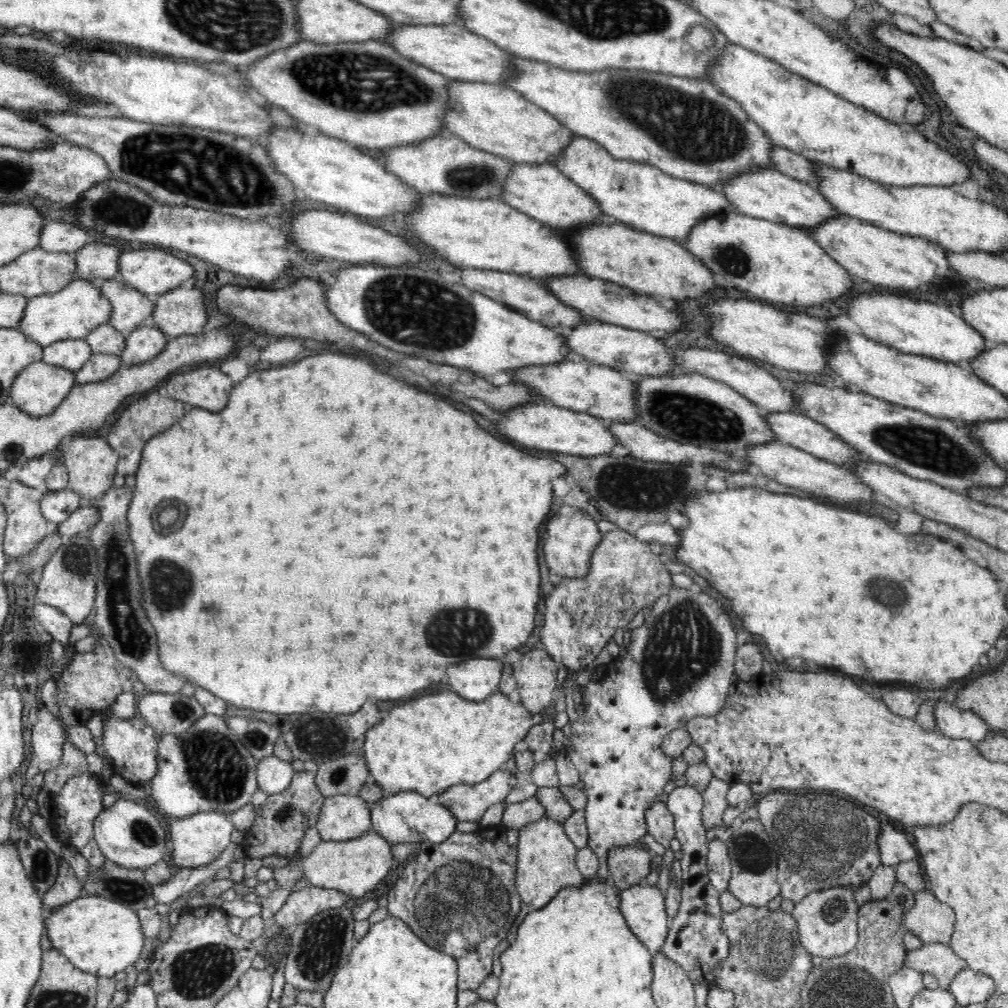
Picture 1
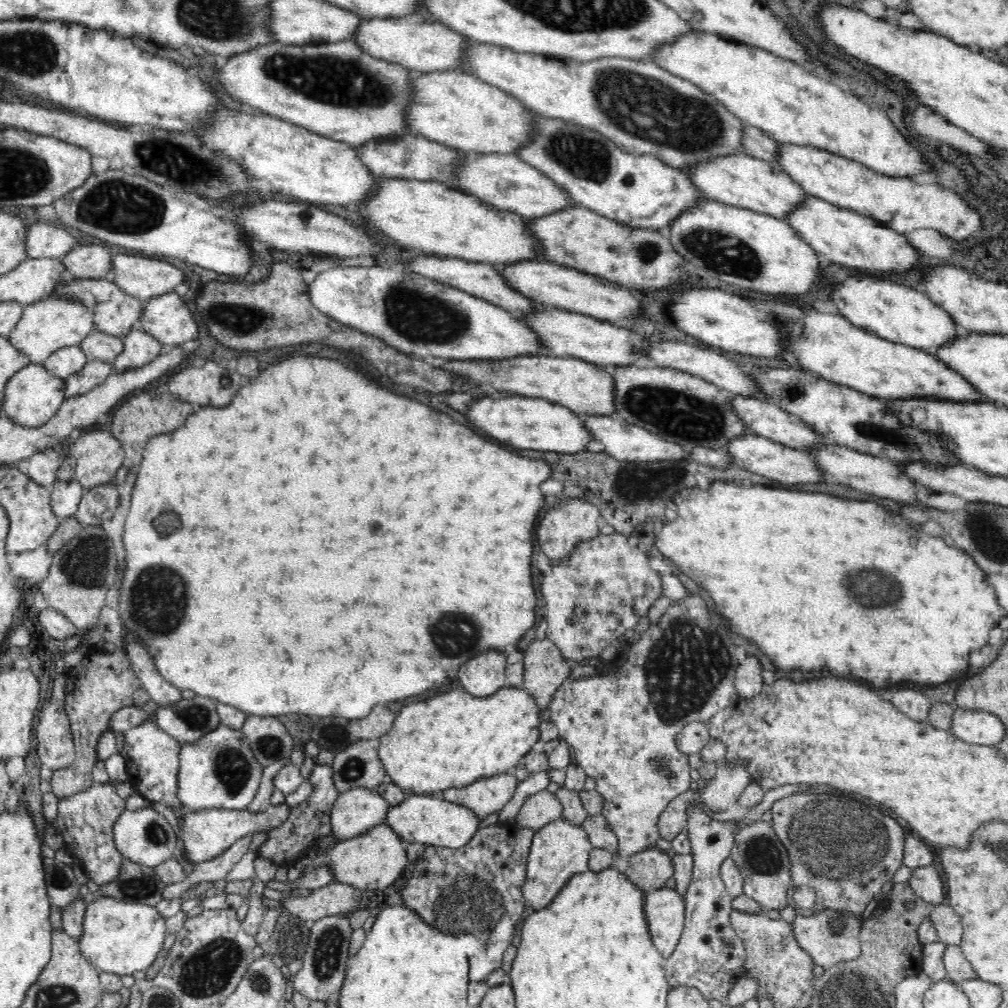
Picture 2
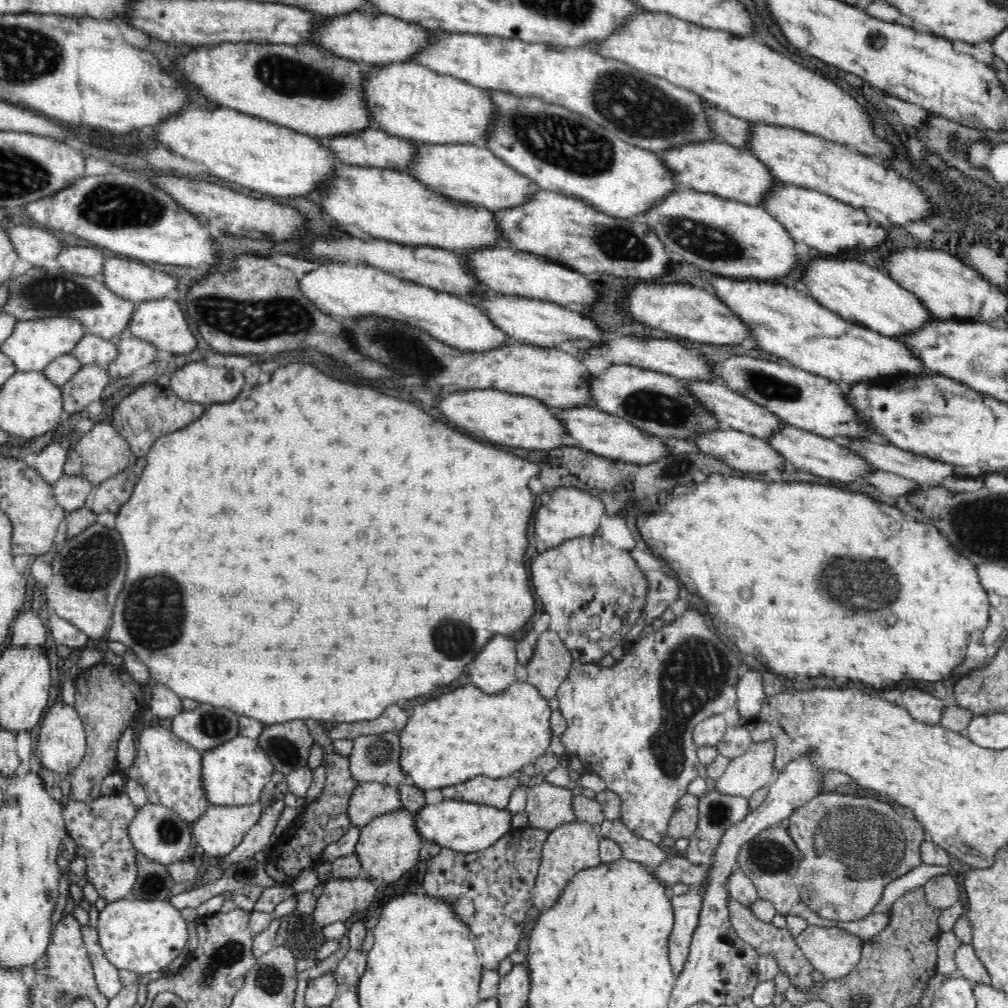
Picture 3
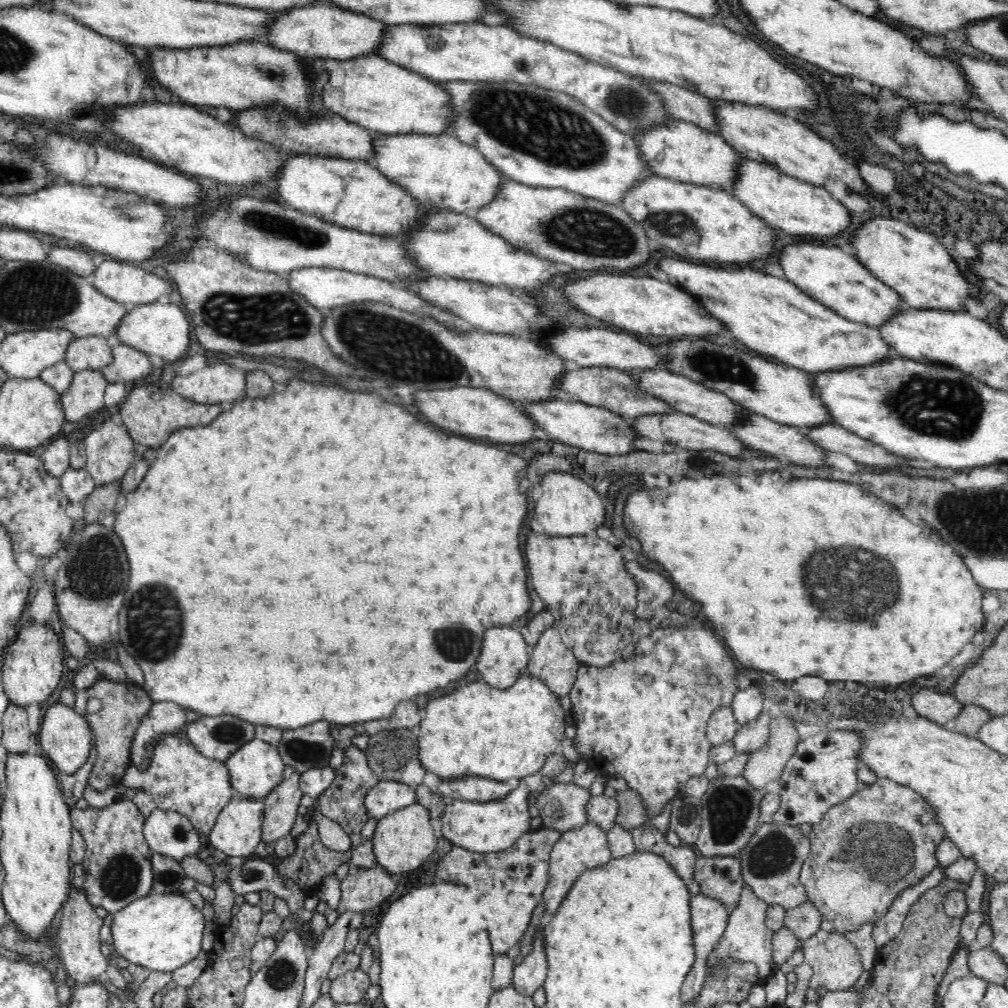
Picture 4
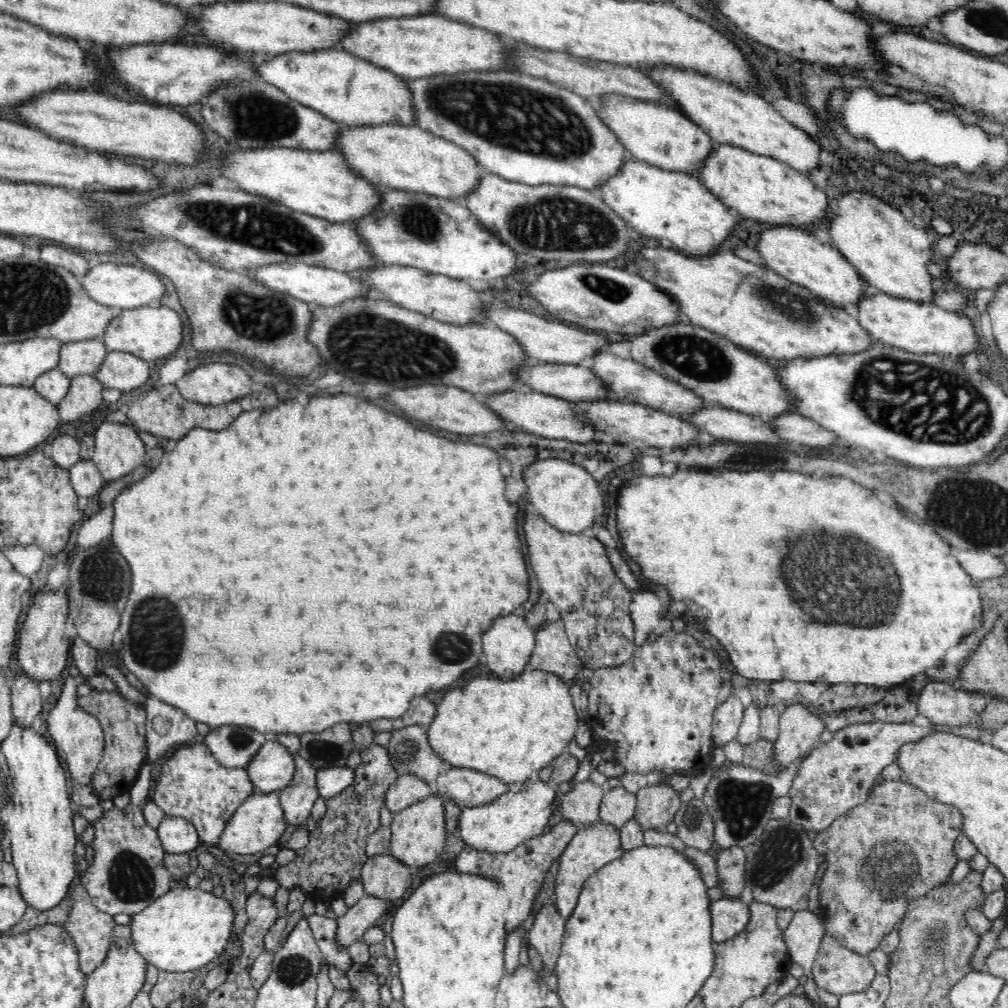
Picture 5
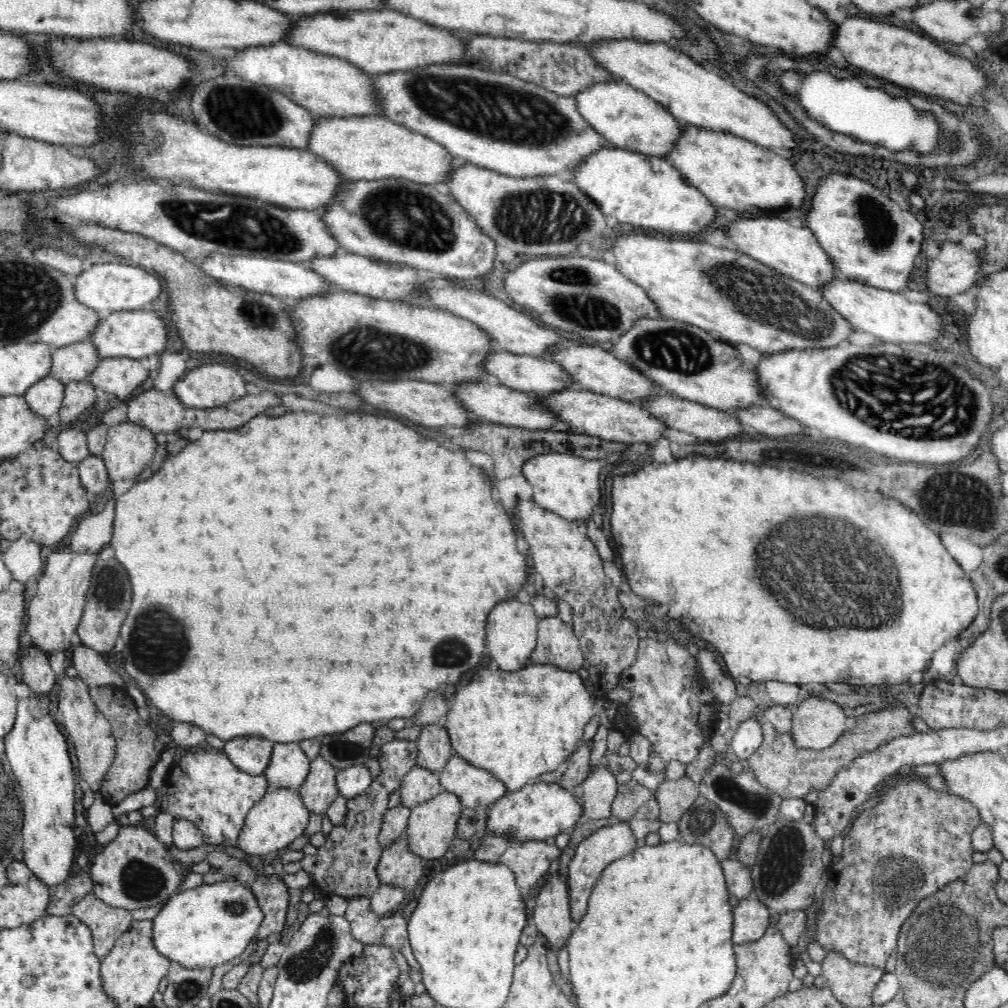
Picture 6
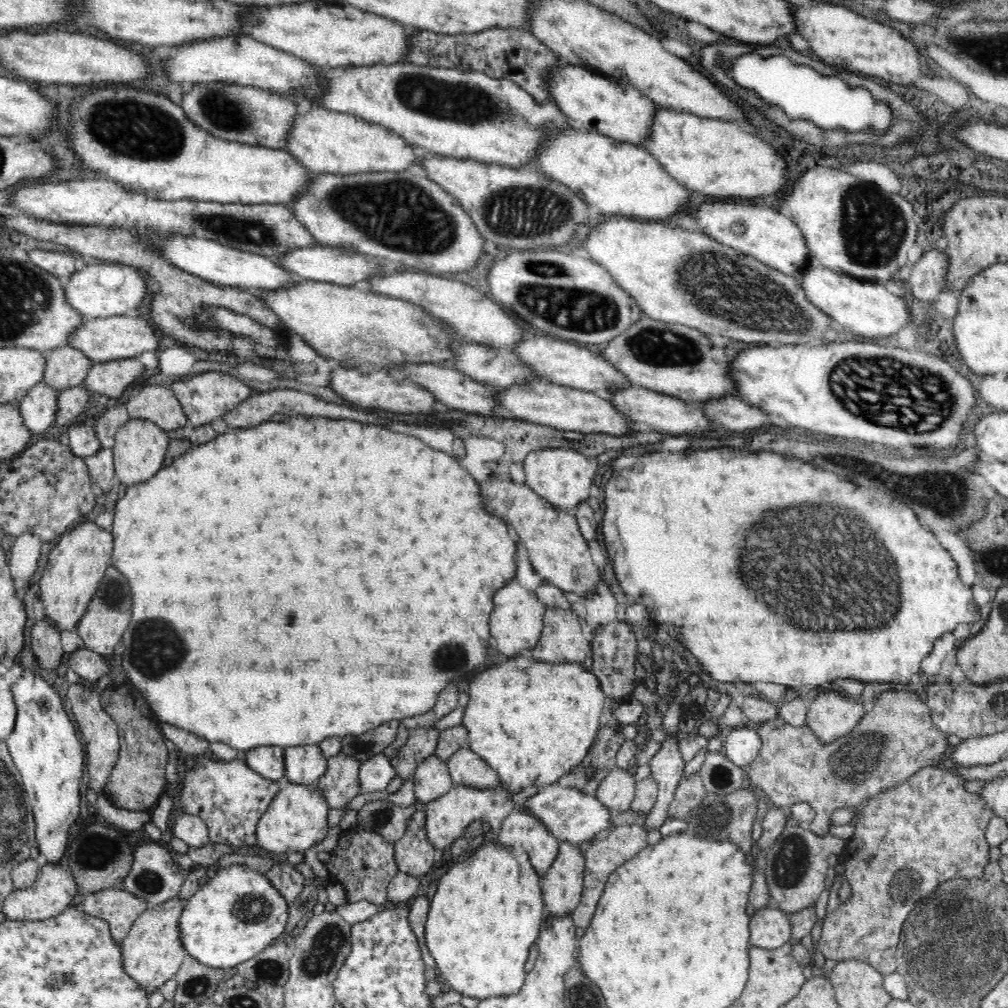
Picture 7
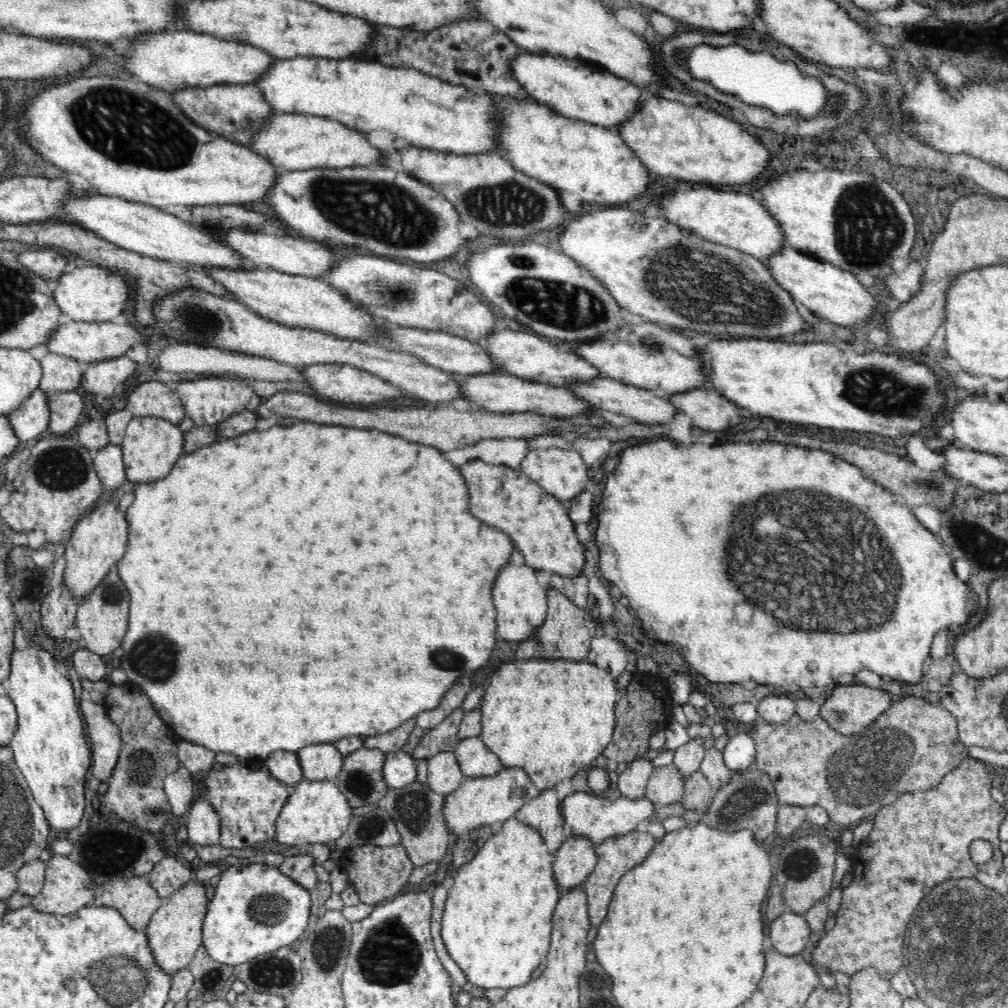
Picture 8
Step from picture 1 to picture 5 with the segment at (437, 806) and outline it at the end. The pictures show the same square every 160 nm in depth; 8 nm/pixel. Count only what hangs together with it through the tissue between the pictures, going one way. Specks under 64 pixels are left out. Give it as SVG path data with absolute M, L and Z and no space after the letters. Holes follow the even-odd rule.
M536 777L528 779L516 793L505 792L479 807L462 807L459 810L457 829L466 846L488 853L510 852L532 837L544 834L544 828L554 814L554 805L557 807L558 794L555 785Z

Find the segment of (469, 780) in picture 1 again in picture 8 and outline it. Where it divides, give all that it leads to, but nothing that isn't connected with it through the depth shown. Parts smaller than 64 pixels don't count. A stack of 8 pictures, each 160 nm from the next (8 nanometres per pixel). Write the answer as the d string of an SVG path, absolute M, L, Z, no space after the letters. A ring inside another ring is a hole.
M516 659L513 660L513 663L501 664L491 675L491 681L485 690L480 705L480 711L482 711L482 732L480 732L479 738L482 739L482 743L488 749L494 752L502 766L506 768L522 768L530 777L531 782L540 790L545 791L546 789L552 789L556 782L562 782L564 778L572 778L576 772L589 768L593 761L602 754L605 746L610 744L612 732L614 732L614 720L616 720L615 705L618 699L619 692L616 679L610 674L610 671L598 668L598 666L591 662L570 662L570 660L564 659Z

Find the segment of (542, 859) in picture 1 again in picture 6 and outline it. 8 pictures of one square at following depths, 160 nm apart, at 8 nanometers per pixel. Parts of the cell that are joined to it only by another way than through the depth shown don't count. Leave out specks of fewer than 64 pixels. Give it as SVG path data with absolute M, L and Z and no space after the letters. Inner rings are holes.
M618 823L608 827L601 827L586 840L579 843L575 849L575 855L569 863L568 873L565 876L567 886L567 902L570 903L570 912L573 921L582 920L587 911L587 901L590 898L591 889L598 881L602 870L614 860L618 860L627 854L635 852L639 848L638 839L634 837L628 823Z

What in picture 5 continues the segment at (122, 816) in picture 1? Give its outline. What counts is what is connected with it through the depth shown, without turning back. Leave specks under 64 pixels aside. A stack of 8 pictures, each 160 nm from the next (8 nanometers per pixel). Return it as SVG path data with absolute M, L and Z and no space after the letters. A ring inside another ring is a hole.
M166 816L155 831L164 852L180 855L200 849L201 842L196 827L185 818Z

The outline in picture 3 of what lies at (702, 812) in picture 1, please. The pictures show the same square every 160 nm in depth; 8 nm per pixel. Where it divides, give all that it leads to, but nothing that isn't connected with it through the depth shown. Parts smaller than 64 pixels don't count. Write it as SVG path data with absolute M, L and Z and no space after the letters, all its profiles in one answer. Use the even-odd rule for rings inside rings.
M754 742L744 754L727 762L726 770L716 779L714 790L722 795L749 798L762 786L774 780L771 771L773 744Z

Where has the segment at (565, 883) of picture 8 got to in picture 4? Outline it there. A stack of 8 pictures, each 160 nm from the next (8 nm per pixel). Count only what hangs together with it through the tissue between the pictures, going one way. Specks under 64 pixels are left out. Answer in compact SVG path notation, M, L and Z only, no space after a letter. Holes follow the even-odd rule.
M540 930L533 943L533 951L527 957L523 957L519 965L514 966L511 986L518 994L532 997L537 988L543 986L546 972L547 964L543 956L543 938Z

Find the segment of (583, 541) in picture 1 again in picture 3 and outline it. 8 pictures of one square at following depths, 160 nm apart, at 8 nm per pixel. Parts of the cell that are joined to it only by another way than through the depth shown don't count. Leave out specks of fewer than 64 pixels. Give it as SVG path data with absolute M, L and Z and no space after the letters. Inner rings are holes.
M559 486L550 493L547 504L541 505L536 510L536 534L542 538L542 542L551 549L560 546L567 540L596 534L605 515L604 503L590 493L574 486Z

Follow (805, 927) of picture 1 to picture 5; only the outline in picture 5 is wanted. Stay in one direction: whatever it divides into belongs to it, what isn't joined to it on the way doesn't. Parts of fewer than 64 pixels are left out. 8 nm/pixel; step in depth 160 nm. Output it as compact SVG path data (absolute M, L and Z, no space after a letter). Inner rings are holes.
M828 932L823 934L822 940L819 941L818 952L815 954L814 964L811 965L810 975L813 976L811 983L813 983L814 987L822 987L830 994L836 994L836 996L862 992L862 990L866 990L870 986L876 974L876 970L868 957L852 952L842 946Z

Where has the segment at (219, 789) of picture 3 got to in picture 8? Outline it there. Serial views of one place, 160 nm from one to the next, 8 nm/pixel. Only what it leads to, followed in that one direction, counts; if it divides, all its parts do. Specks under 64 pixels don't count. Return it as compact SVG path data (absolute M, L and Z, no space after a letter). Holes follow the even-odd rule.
M332 743L312 744L298 750L302 775L311 781L335 780L342 772L344 755Z

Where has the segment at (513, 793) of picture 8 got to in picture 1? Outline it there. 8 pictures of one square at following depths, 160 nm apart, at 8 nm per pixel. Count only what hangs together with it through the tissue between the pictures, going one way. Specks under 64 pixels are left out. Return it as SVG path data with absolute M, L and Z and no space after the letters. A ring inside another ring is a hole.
M374 830L350 841L322 841L302 861L303 877L309 884L322 887L323 890L342 891L349 898L360 898L374 890L376 884L382 882L392 870L394 856L390 845Z

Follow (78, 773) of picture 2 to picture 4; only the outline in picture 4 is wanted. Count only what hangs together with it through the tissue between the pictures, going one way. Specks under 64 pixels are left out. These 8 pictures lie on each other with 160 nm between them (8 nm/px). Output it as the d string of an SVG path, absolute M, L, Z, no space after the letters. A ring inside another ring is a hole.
M100 680L88 690L80 690L75 694L74 710L83 715L95 734L96 764L93 764L92 774L89 776L88 784L97 791L104 791L110 786L117 786L122 780L122 774L126 772L131 763L130 748L136 729L141 720L150 712L153 701L140 685L120 684L112 680ZM90 698L98 698L102 702L102 708L94 714L86 711L86 702Z

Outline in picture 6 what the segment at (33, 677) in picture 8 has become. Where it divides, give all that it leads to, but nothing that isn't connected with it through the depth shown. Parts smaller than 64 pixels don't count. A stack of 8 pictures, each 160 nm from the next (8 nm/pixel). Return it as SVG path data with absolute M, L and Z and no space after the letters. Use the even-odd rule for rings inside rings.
M26 696L17 701L17 713L12 730L3 738L4 754L15 775L18 791L24 804L22 826L23 862L33 877L43 886L56 887L69 878L75 859L77 837L74 834L76 815L76 773L70 759L66 736L58 727L47 707L40 706L36 696Z

